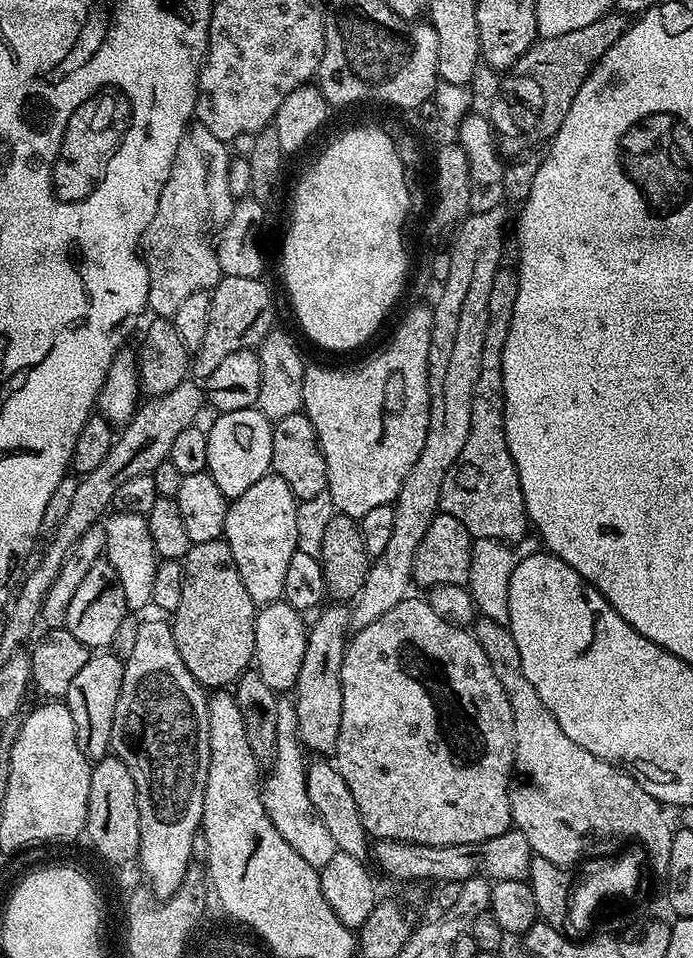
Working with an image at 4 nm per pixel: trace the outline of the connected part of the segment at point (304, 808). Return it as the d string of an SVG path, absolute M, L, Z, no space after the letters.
M280 698L277 699L276 705L278 706L276 758L272 761L262 780L266 814L270 818L270 822L274 822L278 834L282 834L282 838L286 838L286 842L290 842L290 846L294 846L294 850L298 850L298 854L302 854L302 858L306 858L306 862L310 862L310 866L319 870L324 868L326 862L330 862L330 858L334 858L334 854L337 852L334 838L330 838L326 826L322 826L322 818L318 818L318 814L310 802L306 760L300 757L302 745L296 734L295 703L288 698Z

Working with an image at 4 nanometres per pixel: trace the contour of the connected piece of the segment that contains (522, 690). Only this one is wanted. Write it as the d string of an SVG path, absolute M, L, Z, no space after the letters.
M480 616L474 624L474 635L478 646L486 650L486 658L490 658L490 666L498 682L502 682L502 690L506 690L506 698L510 698L510 710L514 714L514 772L518 783L511 789L510 795L515 831L526 834L526 842L530 842L535 855L561 866L574 863L583 854L591 836L629 836L629 841L640 845L647 853L650 868L660 878L667 877L674 828L673 825L668 825L668 816L664 813L667 812L665 805L646 794L646 790L642 790L636 779L623 768L590 754L590 750L584 750L582 746L578 746L578 742L570 740L562 726L558 726L554 714L546 710L542 698L538 698L538 690L534 690L530 678L526 678L526 673L522 670L522 657L518 655L518 645L515 644L514 634L507 624L499 624Z

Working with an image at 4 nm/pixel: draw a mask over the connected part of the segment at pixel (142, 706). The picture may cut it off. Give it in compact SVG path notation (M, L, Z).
M164 619L148 620L136 630L132 648L124 660L122 690L114 708L111 751L130 770L136 787L136 805L140 819L140 854L138 865L148 879L147 887L156 898L172 898L181 891L192 847L197 847L201 831L204 791L210 766L208 741L208 696L205 689L186 670L186 662L178 654L171 625Z

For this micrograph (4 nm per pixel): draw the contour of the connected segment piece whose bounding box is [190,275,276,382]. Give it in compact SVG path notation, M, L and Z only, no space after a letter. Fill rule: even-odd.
M221 275L216 287L211 289L210 322L206 326L206 338L190 360L190 372L197 381L202 382L214 374L225 358L238 354L238 350L259 349L268 332L273 331L276 320L276 304L272 292L260 278L234 278Z

